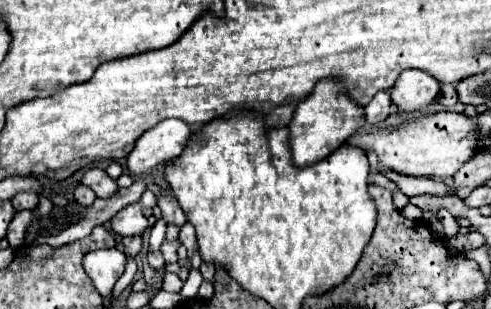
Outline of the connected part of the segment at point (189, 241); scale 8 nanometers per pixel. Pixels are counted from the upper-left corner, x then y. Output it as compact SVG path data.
M189 222L181 228L181 232L179 232L179 242L187 248L187 252L189 252L189 260L191 260L191 258L193 258L193 254L195 254L195 244L197 244L197 238L195 238L193 226L191 226Z

